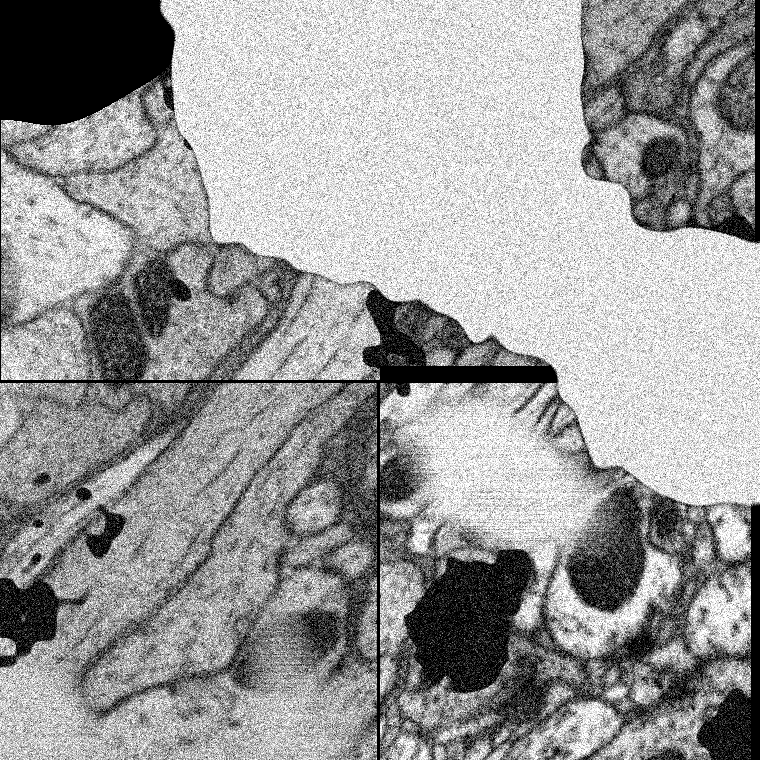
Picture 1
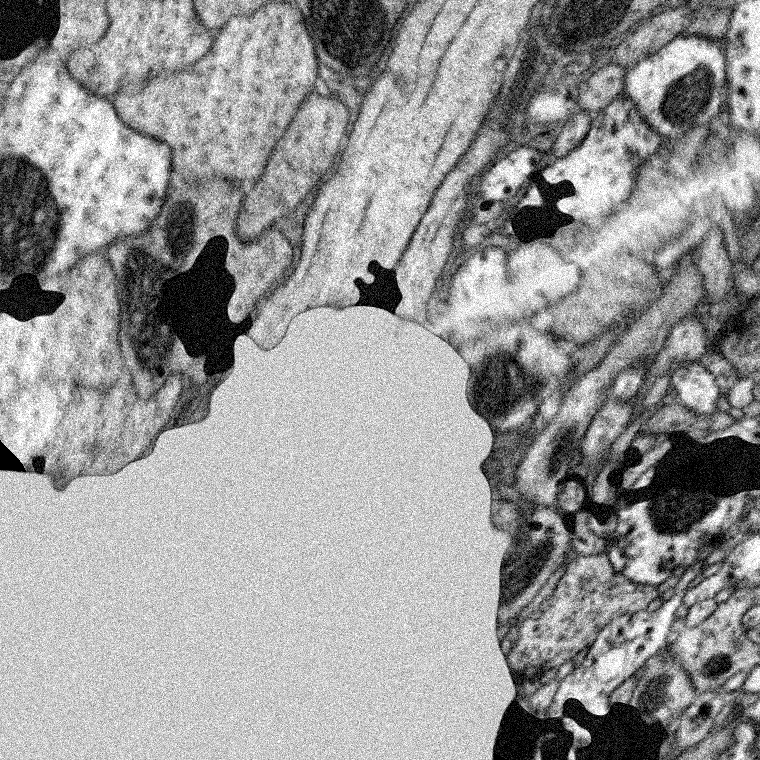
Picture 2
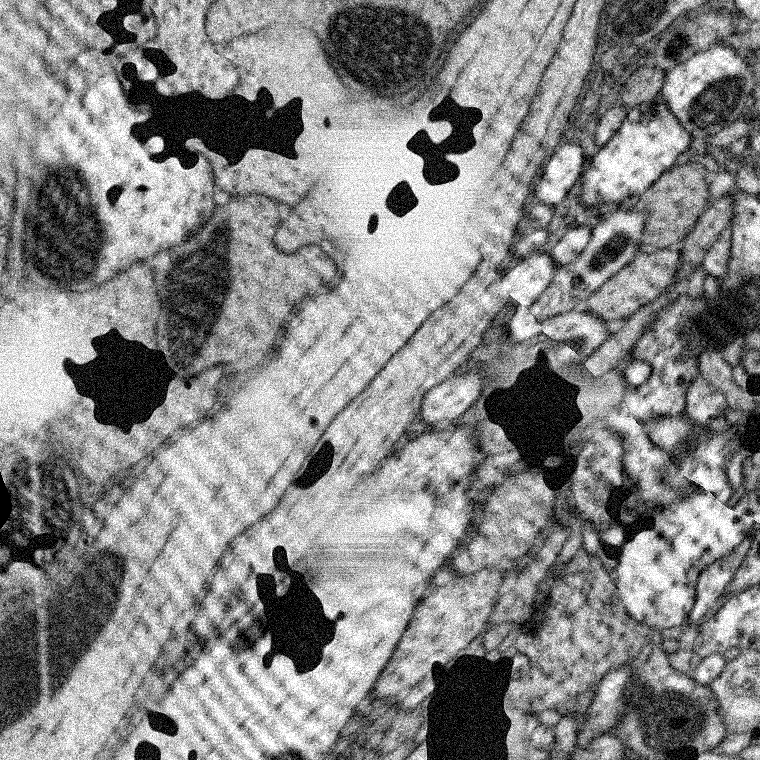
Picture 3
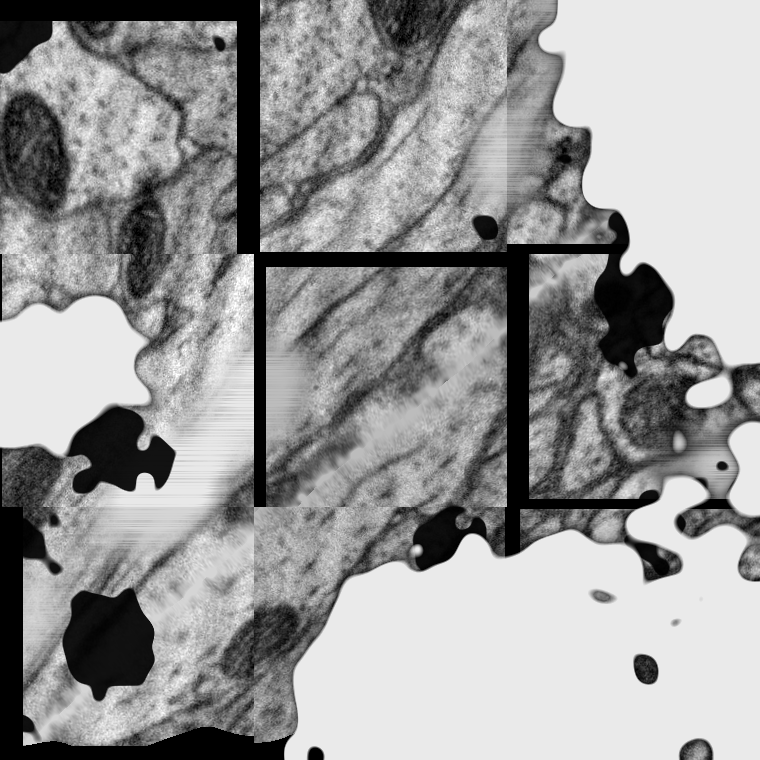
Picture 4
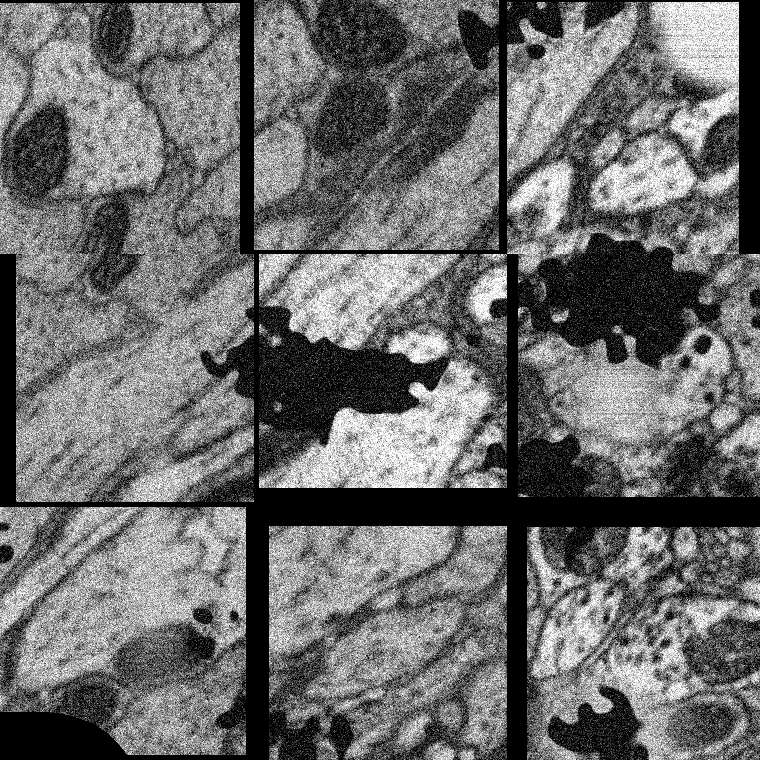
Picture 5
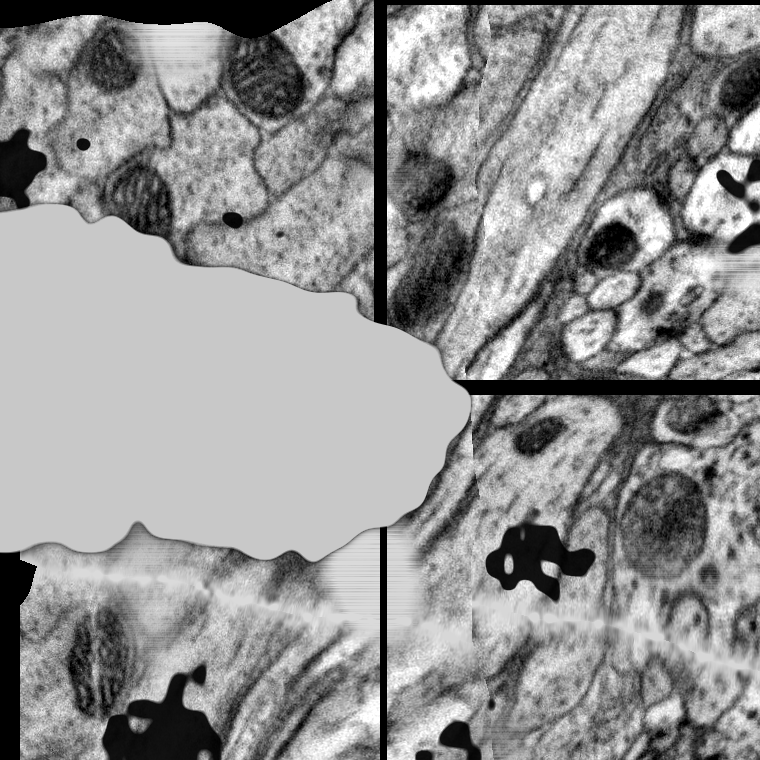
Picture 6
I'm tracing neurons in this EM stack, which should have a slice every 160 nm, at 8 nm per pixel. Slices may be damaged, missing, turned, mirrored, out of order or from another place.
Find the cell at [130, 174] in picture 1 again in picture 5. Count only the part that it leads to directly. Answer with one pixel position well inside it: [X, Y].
[211, 105]

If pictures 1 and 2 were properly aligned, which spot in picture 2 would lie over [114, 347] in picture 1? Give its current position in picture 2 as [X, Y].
[137, 281]

